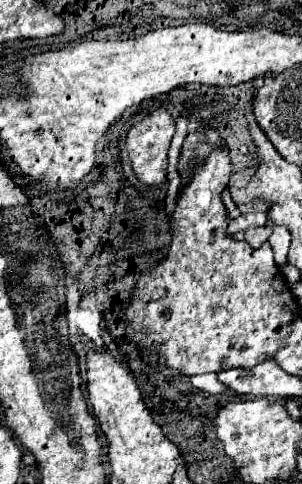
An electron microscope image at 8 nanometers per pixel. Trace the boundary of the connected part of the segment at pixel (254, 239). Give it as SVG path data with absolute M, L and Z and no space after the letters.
M250 226L246 232L244 232L244 240L252 246L252 248L258 248L262 242L266 242L272 234L272 228L270 226Z

